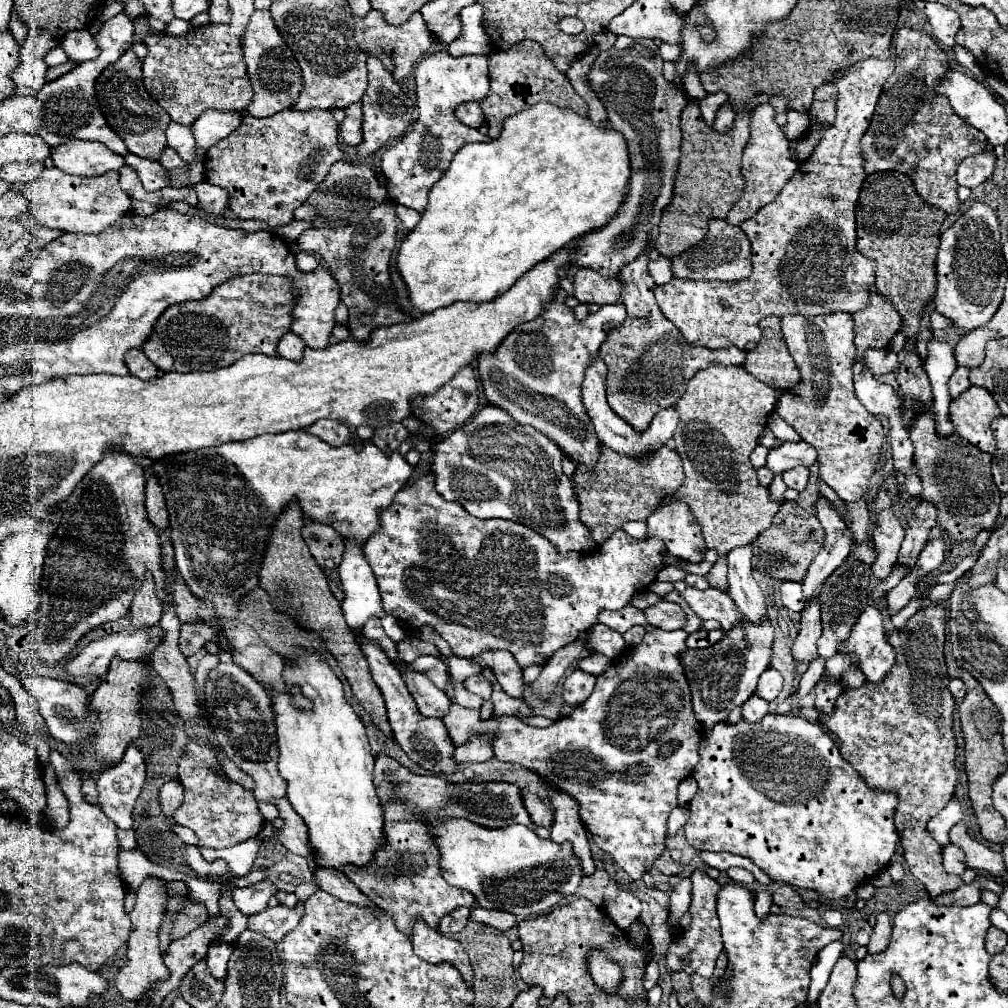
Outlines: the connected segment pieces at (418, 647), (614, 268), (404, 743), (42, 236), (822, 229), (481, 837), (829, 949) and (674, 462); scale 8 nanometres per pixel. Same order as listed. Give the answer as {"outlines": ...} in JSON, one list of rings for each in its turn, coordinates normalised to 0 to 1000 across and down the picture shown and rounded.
{"outlines":[[[[403,632],[401,636],[397,636],[393,640],[393,646],[395,646],[397,654],[401,654],[401,656],[411,656],[411,652],[415,652],[415,650],[433,650],[433,652],[437,652],[435,644],[429,638],[423,638],[423,636],[411,634],[411,632]]],[[[613,37],[611,43],[603,51],[597,51],[585,66],[583,78],[589,92],[593,94],[599,108],[603,110],[605,126],[609,130],[615,130],[621,138],[623,152],[625,152],[627,178],[625,178],[625,193],[619,205],[615,205],[615,211],[599,227],[585,229],[573,239],[573,255],[571,255],[569,267],[565,269],[567,273],[573,265],[587,265],[595,269],[597,273],[615,271],[619,261],[627,259],[637,249],[639,241],[643,239],[643,231],[655,221],[659,203],[665,201],[667,182],[669,182],[673,156],[675,156],[675,110],[681,106],[683,98],[667,82],[659,78],[657,66],[659,66],[659,61],[653,53],[653,45],[647,39],[627,39],[627,37]]],[[[355,632],[355,638],[361,644],[361,650],[363,650],[365,658],[367,658],[369,672],[371,672],[373,680],[377,682],[377,686],[381,689],[383,703],[385,703],[385,715],[387,715],[387,721],[389,721],[389,727],[391,727],[391,733],[395,735],[395,739],[403,745],[403,749],[409,755],[413,755],[415,759],[419,759],[425,765],[431,765],[431,767],[450,767],[452,761],[454,761],[446,753],[448,747],[450,747],[450,739],[448,739],[448,735],[446,735],[446,731],[442,727],[440,717],[437,713],[421,711],[415,705],[415,701],[413,701],[413,697],[411,697],[411,693],[409,693],[409,689],[407,689],[407,686],[405,686],[397,666],[387,658],[387,654],[383,652],[383,648],[379,646],[379,642],[375,638],[359,636],[357,632]]],[[[36,219],[27,221],[25,225],[30,229],[30,231],[32,231],[32,233],[34,233],[34,235],[36,235],[37,247],[44,245],[46,241],[57,237],[63,232],[62,229],[58,229],[56,227],[42,225],[42,223]]],[[[857,59],[837,70],[833,70],[823,82],[831,88],[831,112],[827,122],[813,122],[812,118],[804,116],[804,126],[815,132],[813,142],[810,144],[808,152],[796,160],[788,172],[788,176],[778,184],[774,193],[764,201],[758,203],[748,215],[736,221],[738,231],[746,241],[746,271],[738,279],[687,279],[687,277],[673,277],[669,275],[661,283],[649,285],[650,297],[655,309],[663,314],[679,332],[679,336],[688,344],[702,344],[702,346],[718,346],[718,344],[732,344],[736,348],[746,348],[756,336],[754,316],[770,313],[796,313],[796,314],[810,314],[821,311],[849,311],[863,303],[863,291],[869,279],[869,259],[857,255],[849,245],[849,221],[847,221],[847,205],[857,182],[857,166],[853,154],[853,138],[857,128],[861,128],[869,100],[875,92],[877,82],[887,72],[885,59]]],[[[462,813],[429,814],[429,818],[438,846],[438,870],[446,878],[466,884],[478,900],[494,902],[498,898],[496,904],[500,902],[516,910],[538,908],[567,890],[579,872],[567,836],[534,832],[534,828],[520,818],[484,822]]],[[[831,932],[827,936],[821,936],[810,949],[808,957],[806,957],[806,975],[804,975],[804,981],[802,981],[802,995],[810,995],[812,987],[815,985],[815,981],[819,979],[821,975],[821,969],[823,969],[823,963],[827,959],[827,955],[831,953],[831,949],[835,949],[835,943],[837,943],[837,934]]],[[[599,441],[595,459],[589,463],[589,467],[573,461],[567,475],[571,493],[575,495],[575,515],[583,521],[583,525],[587,527],[587,535],[591,535],[593,541],[599,539],[619,519],[641,517],[641,513],[647,509],[647,503],[651,503],[651,495],[655,495],[655,491],[669,491],[677,477],[677,455],[663,443],[651,447],[651,451],[643,455],[643,459],[631,459],[631,455],[615,453],[609,447],[603,447],[603,443]]]]}

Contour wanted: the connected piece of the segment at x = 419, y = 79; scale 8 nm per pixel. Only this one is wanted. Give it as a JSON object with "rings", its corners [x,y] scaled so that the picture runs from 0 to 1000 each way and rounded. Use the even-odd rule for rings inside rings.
{"rings":[[[440,47],[425,57],[421,57],[411,70],[413,96],[415,96],[415,118],[409,122],[407,130],[391,146],[381,150],[379,172],[385,176],[385,195],[391,201],[409,205],[413,209],[423,207],[425,189],[444,168],[450,152],[462,142],[484,140],[474,128],[458,124],[450,116],[450,108],[460,100],[476,100],[486,90],[484,74],[484,55],[460,55],[448,57]]]}

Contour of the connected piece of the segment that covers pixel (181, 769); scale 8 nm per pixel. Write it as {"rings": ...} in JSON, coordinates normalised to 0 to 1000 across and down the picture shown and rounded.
{"rings":[[[187,731],[185,745],[177,757],[177,773],[183,779],[183,797],[173,805],[173,813],[190,822],[200,840],[222,842],[254,830],[262,820],[262,811],[250,785],[228,775],[216,755],[215,741],[208,735]]]}

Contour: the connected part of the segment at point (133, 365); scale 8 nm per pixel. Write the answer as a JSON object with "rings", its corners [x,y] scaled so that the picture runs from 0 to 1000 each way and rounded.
{"rings":[[[141,346],[127,348],[125,362],[129,366],[129,372],[135,372],[139,376],[151,376],[151,374],[157,372],[157,364],[143,352]]]}

